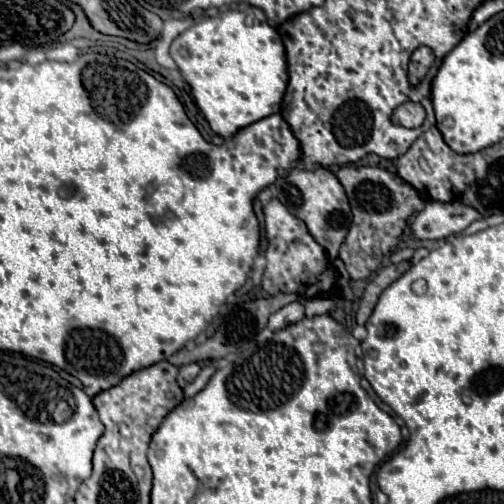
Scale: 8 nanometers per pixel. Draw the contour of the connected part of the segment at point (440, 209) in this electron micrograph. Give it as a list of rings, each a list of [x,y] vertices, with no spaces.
[[[428,200],[424,210],[414,216],[410,224],[410,234],[414,240],[440,240],[450,234],[464,232],[472,222],[482,218],[484,216],[476,208],[466,206],[460,200]]]

